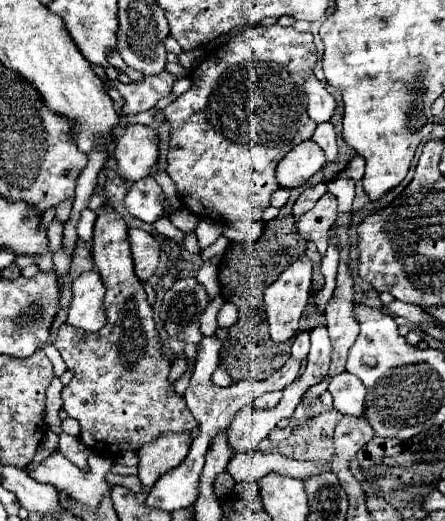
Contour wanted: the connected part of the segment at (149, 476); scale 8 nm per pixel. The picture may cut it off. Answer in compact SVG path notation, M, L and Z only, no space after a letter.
M190 433L160 435L156 441L138 449L138 477L150 489L160 475L174 469L184 461L190 447Z

